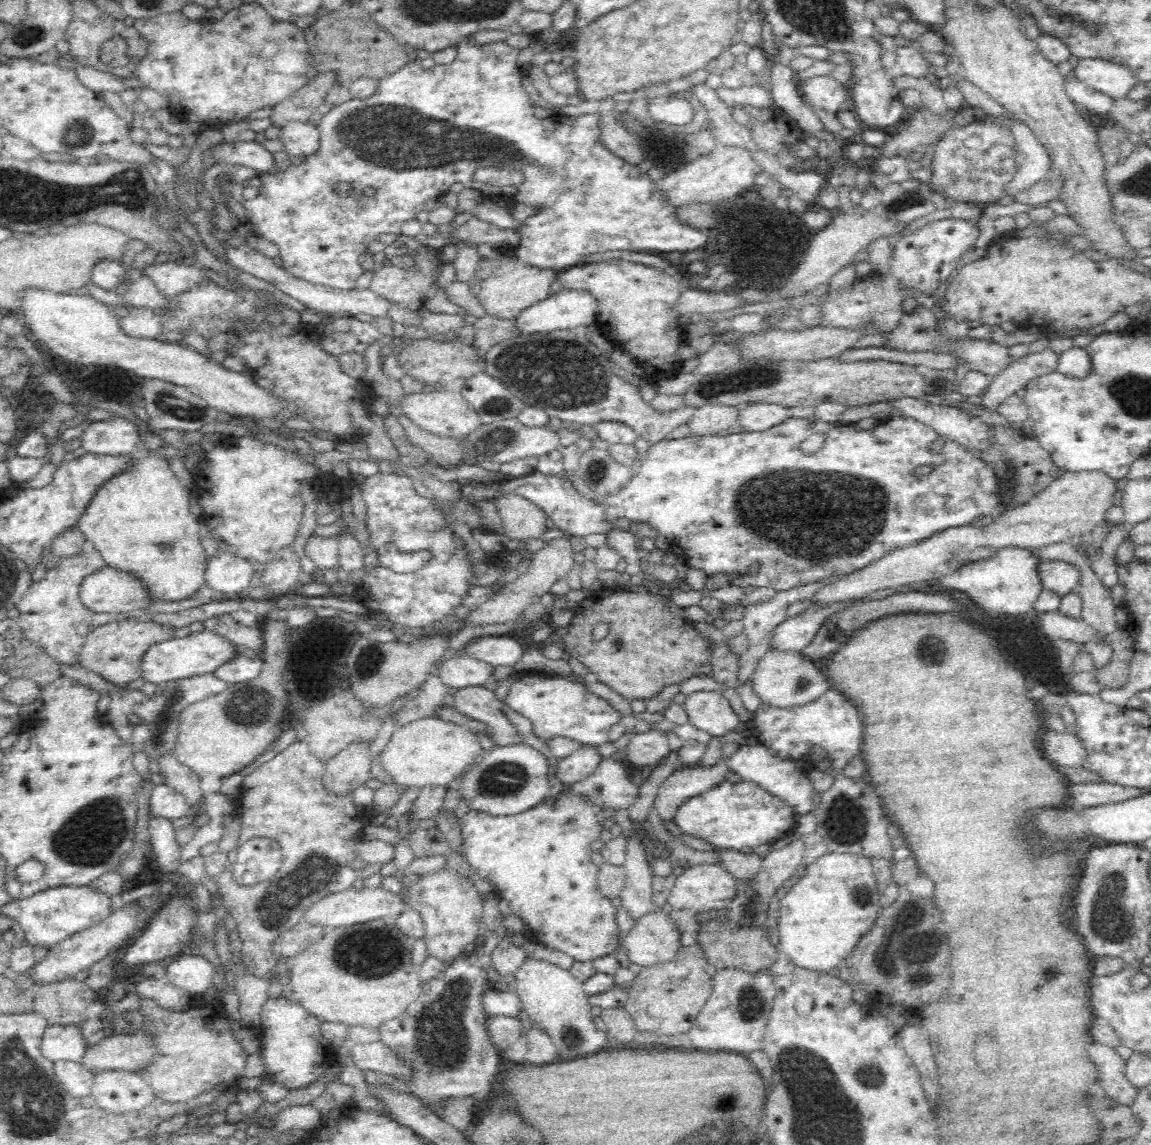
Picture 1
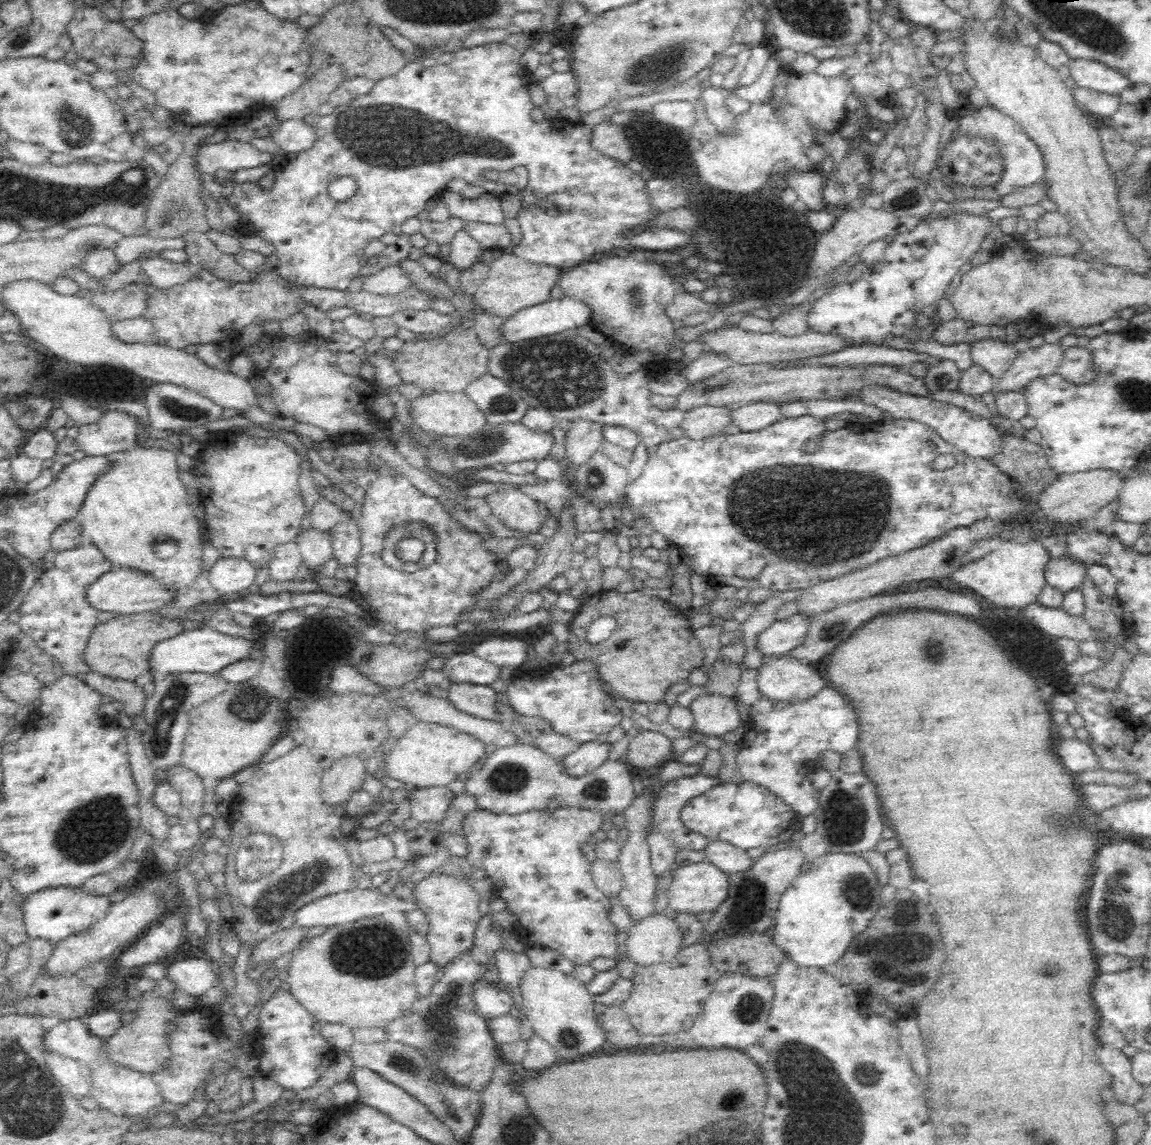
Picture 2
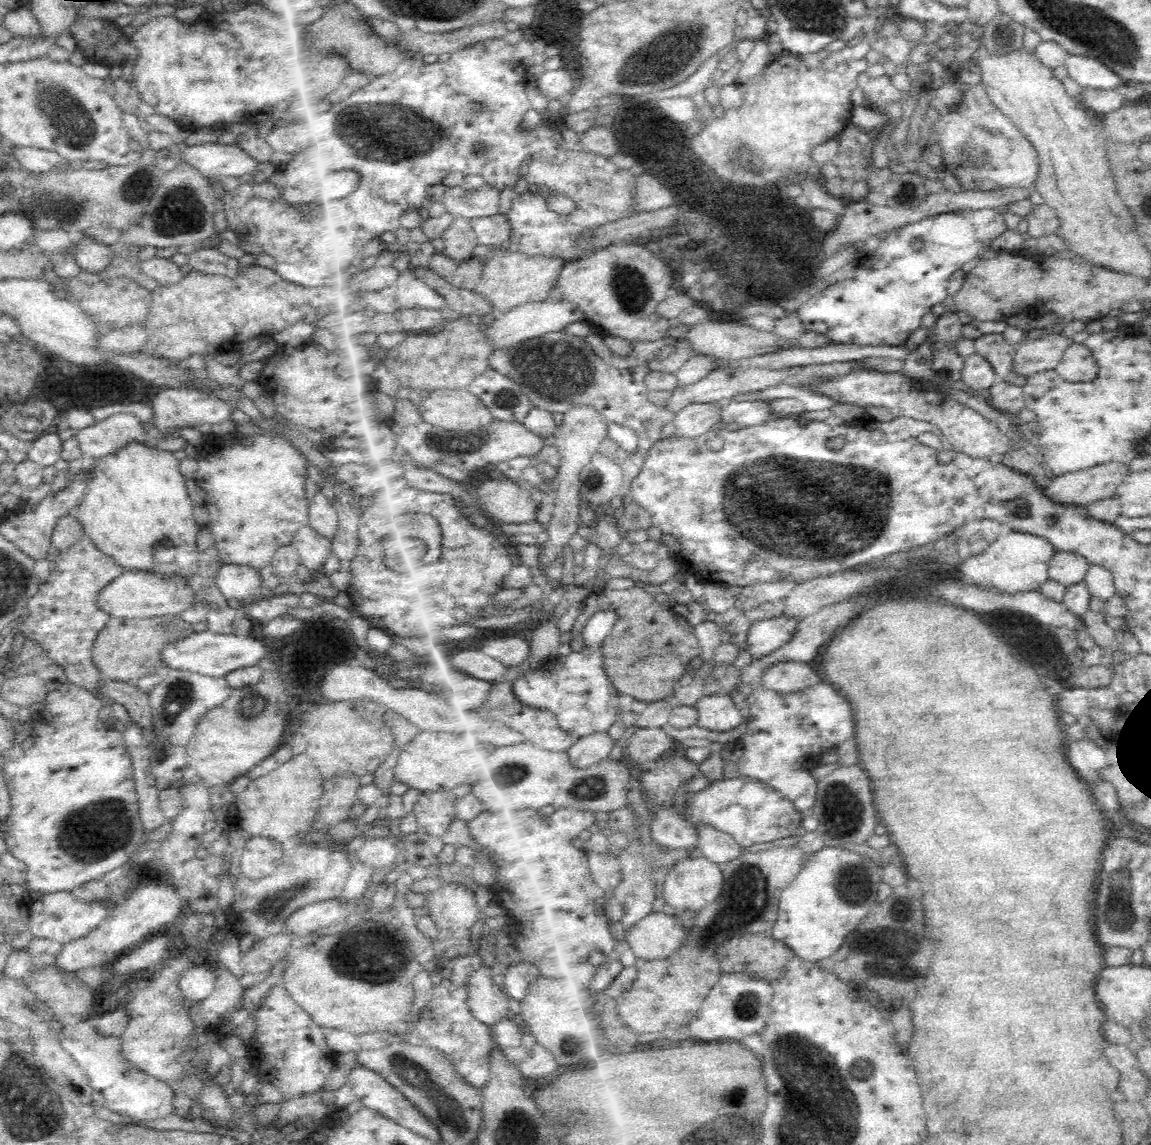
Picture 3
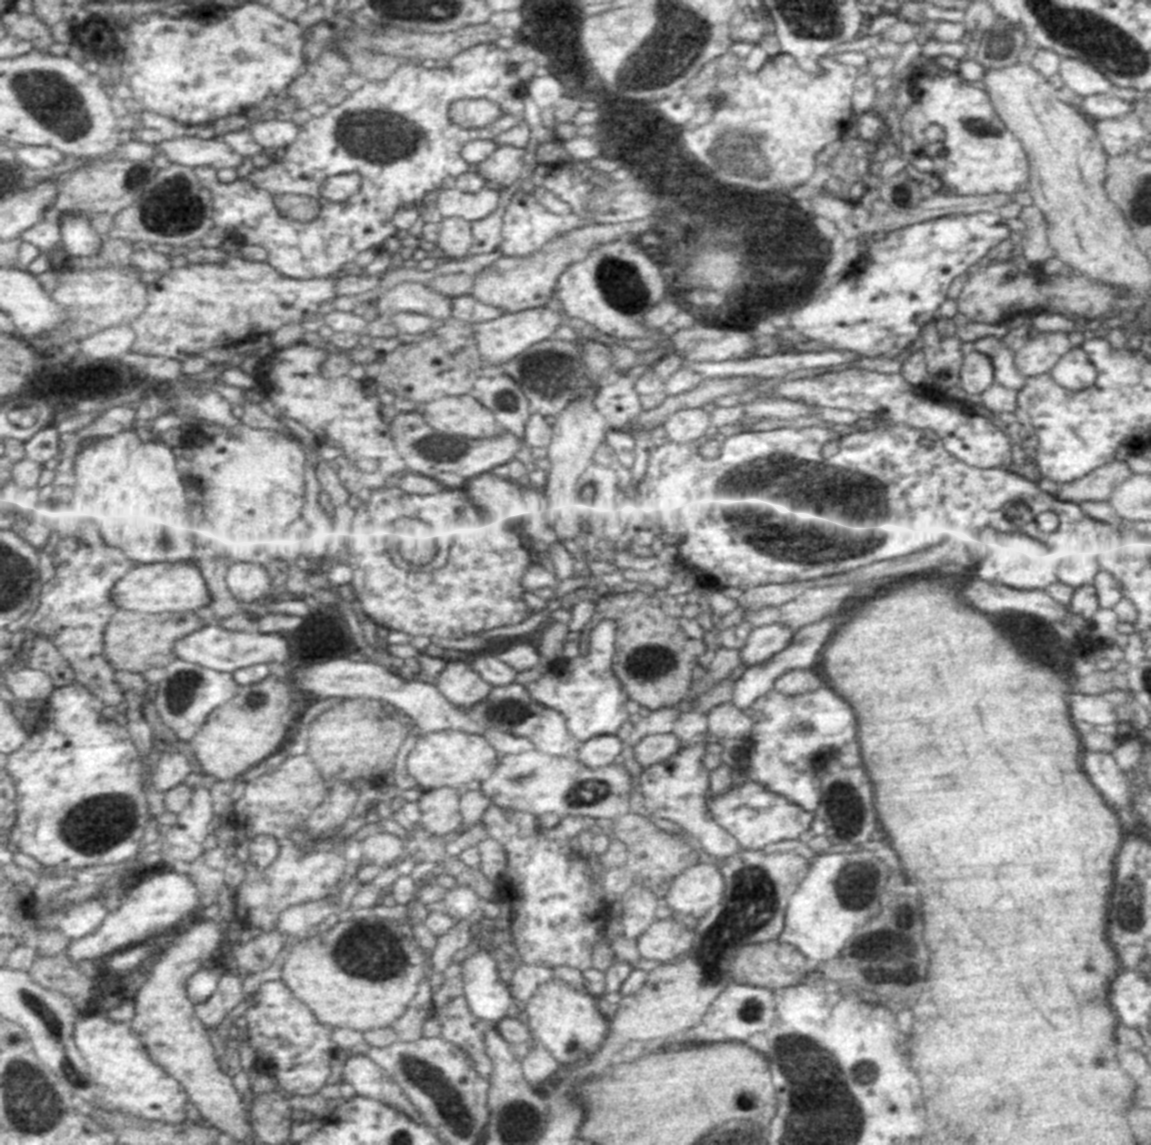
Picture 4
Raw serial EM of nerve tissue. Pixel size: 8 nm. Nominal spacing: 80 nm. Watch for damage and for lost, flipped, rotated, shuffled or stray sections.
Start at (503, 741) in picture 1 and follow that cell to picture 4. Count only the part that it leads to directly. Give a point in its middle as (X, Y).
(459, 681)

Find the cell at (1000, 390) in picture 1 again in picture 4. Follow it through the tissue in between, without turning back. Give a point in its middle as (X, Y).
(1039, 356)

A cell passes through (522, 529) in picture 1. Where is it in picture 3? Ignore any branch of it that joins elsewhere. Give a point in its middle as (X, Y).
(505, 501)

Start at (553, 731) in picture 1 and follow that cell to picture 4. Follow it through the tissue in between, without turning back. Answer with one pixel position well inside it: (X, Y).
(585, 690)

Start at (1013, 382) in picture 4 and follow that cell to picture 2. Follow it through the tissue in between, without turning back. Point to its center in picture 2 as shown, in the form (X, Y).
(996, 357)

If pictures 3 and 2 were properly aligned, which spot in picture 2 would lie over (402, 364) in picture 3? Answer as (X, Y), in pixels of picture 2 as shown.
(403, 368)

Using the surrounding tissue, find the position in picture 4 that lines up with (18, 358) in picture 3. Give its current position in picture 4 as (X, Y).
(12, 354)

